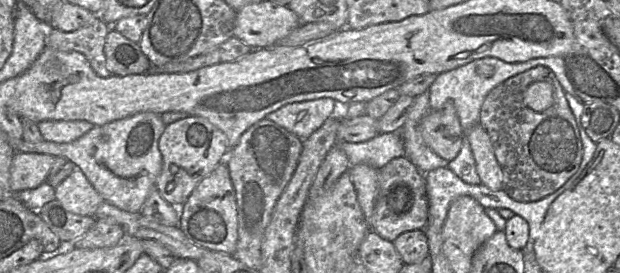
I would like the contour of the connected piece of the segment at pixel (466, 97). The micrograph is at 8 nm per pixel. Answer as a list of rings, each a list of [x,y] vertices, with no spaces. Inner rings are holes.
[[[550,56],[544,58],[534,58],[524,62],[507,63],[495,57],[485,57],[471,61],[451,71],[436,75],[435,80],[429,88],[429,104],[431,110],[440,110],[448,100],[452,100],[460,120],[464,134],[469,133],[472,128],[480,123],[480,111],[487,95],[498,85],[507,79],[532,69],[537,66],[549,68],[556,76],[565,92],[573,95],[575,91],[567,78],[565,63],[563,57]],[[482,65],[490,65],[494,68],[494,74],[491,77],[481,77],[477,74],[477,69]]]

